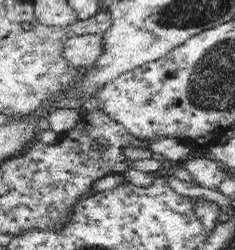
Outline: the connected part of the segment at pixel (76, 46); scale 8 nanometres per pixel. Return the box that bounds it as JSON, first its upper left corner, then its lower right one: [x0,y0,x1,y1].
[60,34,102,70]

